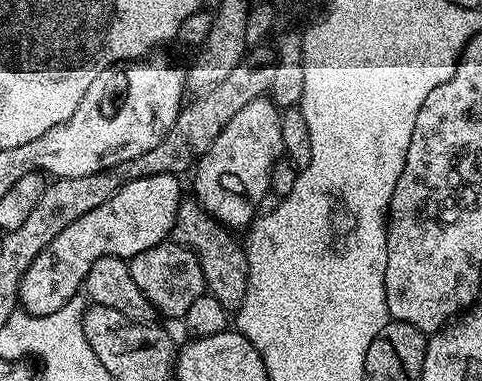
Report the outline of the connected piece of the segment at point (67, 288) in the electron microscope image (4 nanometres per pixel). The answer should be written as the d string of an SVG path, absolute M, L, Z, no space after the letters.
M174 174L145 176L125 184L105 204L85 212L69 228L61 228L57 236L29 264L19 285L18 305L33 316L49 316L83 290L83 281L89 268L105 256L129 260L157 244L168 241L175 226L179 203L185 194Z

